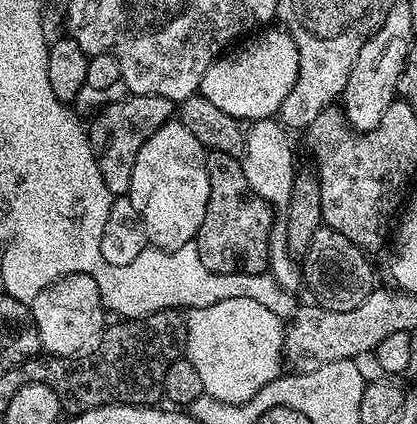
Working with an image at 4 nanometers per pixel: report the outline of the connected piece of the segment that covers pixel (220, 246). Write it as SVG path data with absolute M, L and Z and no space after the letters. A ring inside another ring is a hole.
M209 151L205 160L209 196L207 213L203 217L203 225L199 225L195 240L199 258L207 269L211 269L211 273L262 274L269 266L269 238L275 222L274 208L247 185L238 156Z

